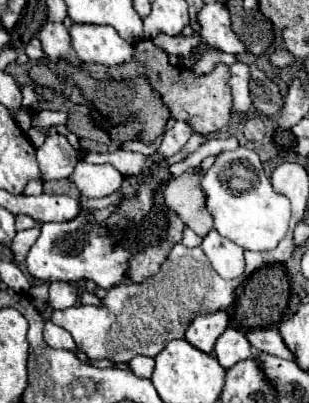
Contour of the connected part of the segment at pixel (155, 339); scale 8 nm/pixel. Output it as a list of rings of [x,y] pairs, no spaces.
[[[175,245],[165,263],[143,283],[119,283],[107,291],[99,307],[75,305],[53,311],[51,321],[67,329],[77,347],[91,359],[127,363],[135,355],[155,357],[173,339],[183,339],[191,321],[199,315],[229,309],[235,301],[237,279],[221,279],[199,247]]]

